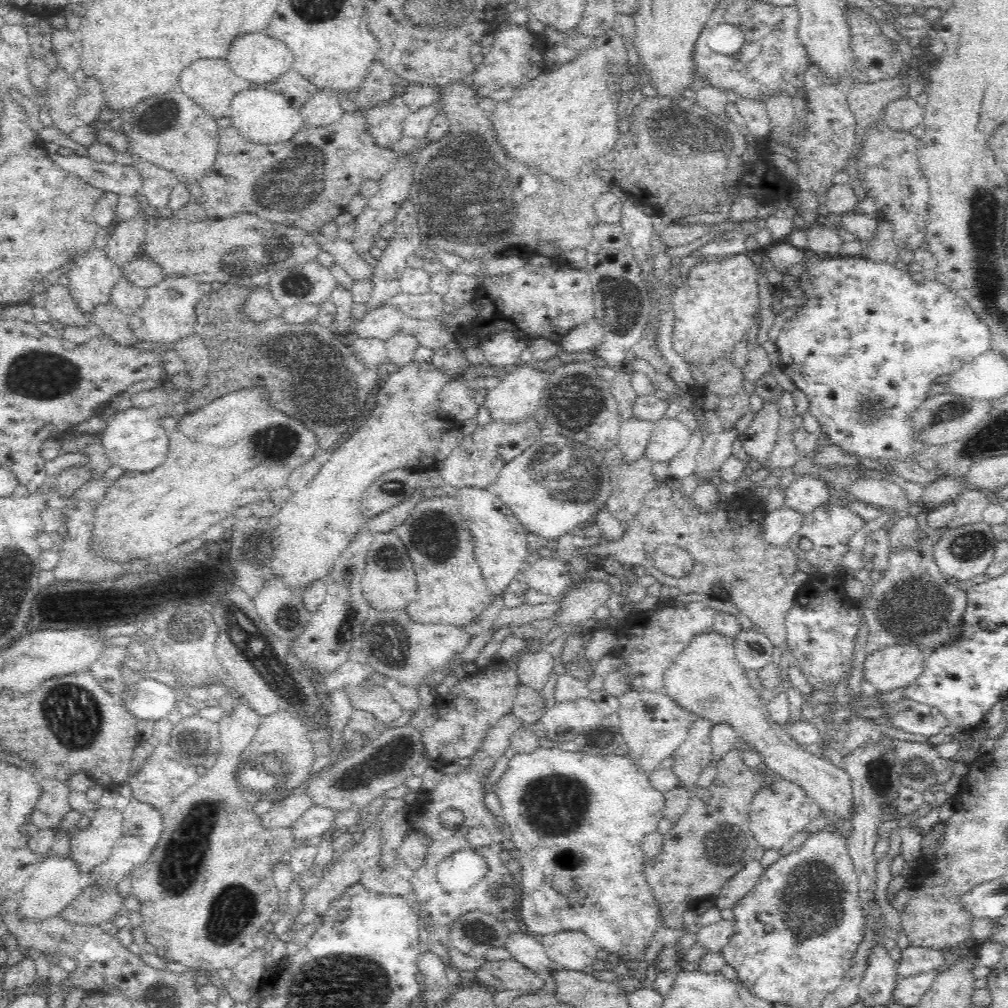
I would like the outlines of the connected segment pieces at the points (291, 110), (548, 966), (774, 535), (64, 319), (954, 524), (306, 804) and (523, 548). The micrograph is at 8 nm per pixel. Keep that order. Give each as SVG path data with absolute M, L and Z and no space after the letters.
M244 90L234 98L230 114L232 126L244 138L260 145L288 142L306 124L299 109L290 106L282 94L270 90Z
M525 930L514 934L508 940L506 950L510 952L511 958L518 960L534 972L551 974L561 968L553 960L550 960L544 946L540 942L536 942L534 936Z
M784 505L767 514L763 534L768 539L768 543L784 545L799 532L804 522L803 512Z
M47 285L45 309L49 317L54 321L58 320L63 326L82 326L90 322L90 318L85 318L85 314L75 308L75 302L66 285Z
M966 486L953 500L957 506L956 517L944 528L948 531L968 524L977 524L982 521L983 510L990 504L986 493Z
M298 790L285 798L274 799L275 805L262 814L260 819L266 827L292 827L312 806L314 799L305 791Z
M464 487L455 495L459 500L461 514L468 518L469 530L474 536L476 558L480 563L484 581L492 589L494 596L501 596L517 582L518 573L525 568L524 562L530 550L526 541L529 533L516 519L511 508L492 489Z

